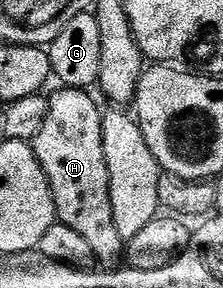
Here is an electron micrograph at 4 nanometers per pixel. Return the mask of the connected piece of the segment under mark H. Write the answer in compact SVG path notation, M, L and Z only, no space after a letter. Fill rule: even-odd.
M61 87L60 92L51 93L48 102L48 113L46 118L42 122L42 130L38 130L36 139L31 141L34 154L38 158L38 162L42 166L42 170L46 174L46 182L50 182L50 194L54 198L54 206L56 207L56 219L61 224L70 226L70 230L76 231L78 234L82 234L82 239L90 246L90 250L94 250L94 258L96 264L104 270L115 270L121 267L122 261L126 256L126 241L120 237L117 228L114 226L114 218L112 217L112 207L110 206L110 174L108 173L108 167L106 166L106 154L104 153L104 135L102 134L102 122L104 121L104 112L102 108L96 105L96 100L87 91L78 88L66 88Z

